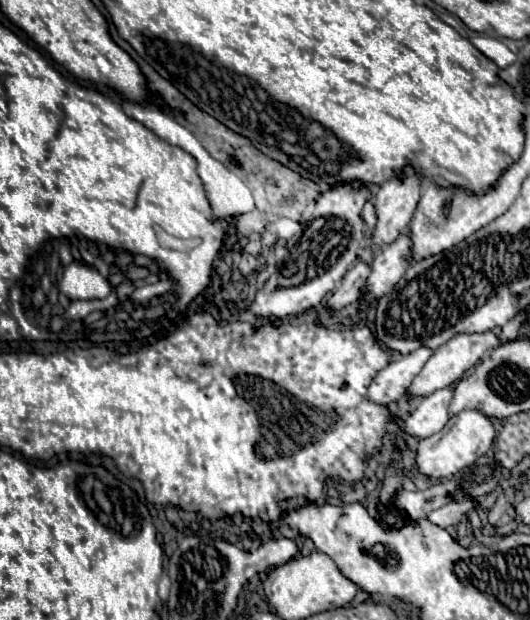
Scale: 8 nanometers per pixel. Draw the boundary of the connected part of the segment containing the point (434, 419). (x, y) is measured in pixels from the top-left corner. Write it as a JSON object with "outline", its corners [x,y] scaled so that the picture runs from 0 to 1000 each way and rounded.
{"outline":[[[840,624],[794,644],[764,679],[764,695],[783,705],[809,705],[832,695],[847,679],[847,650],[855,644],[855,627]]]}

